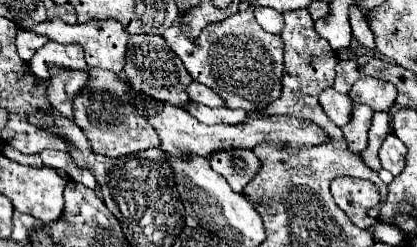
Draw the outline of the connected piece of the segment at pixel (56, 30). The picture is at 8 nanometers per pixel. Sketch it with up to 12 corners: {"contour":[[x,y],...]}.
{"contour":[[117,20],[63,24],[33,32],[79,44],[87,66],[121,74],[129,32]]}

